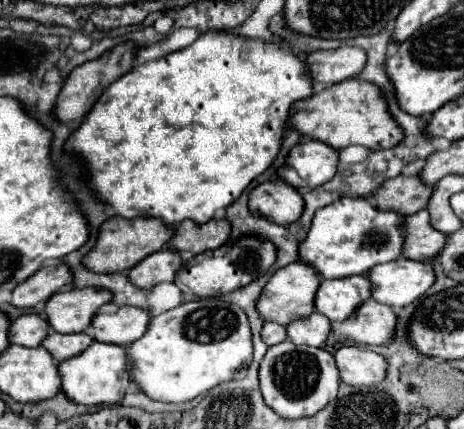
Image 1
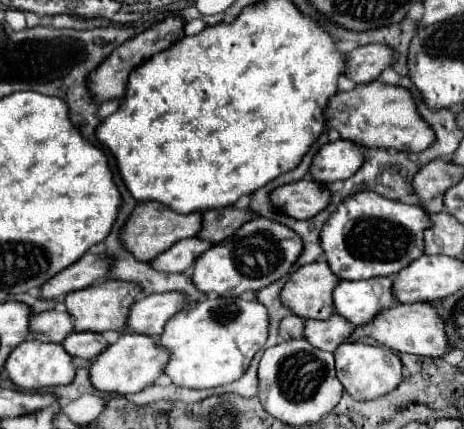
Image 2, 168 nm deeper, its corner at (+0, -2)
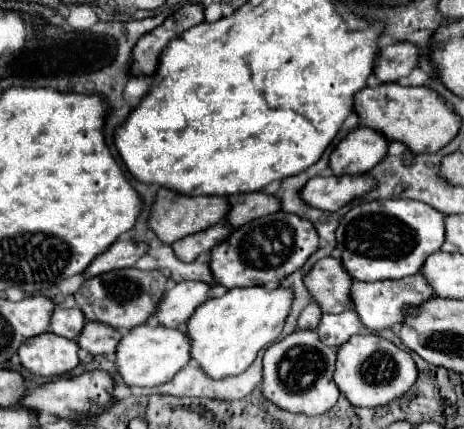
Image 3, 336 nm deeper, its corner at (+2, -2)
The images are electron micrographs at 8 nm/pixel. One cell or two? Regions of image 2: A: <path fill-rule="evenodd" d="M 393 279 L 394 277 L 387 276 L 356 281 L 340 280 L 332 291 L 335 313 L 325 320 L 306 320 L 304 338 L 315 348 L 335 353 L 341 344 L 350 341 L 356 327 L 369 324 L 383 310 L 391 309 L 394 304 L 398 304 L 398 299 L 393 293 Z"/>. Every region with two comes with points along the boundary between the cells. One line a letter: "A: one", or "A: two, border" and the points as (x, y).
A: two, border (335, 313), (343, 316), (356, 326)

